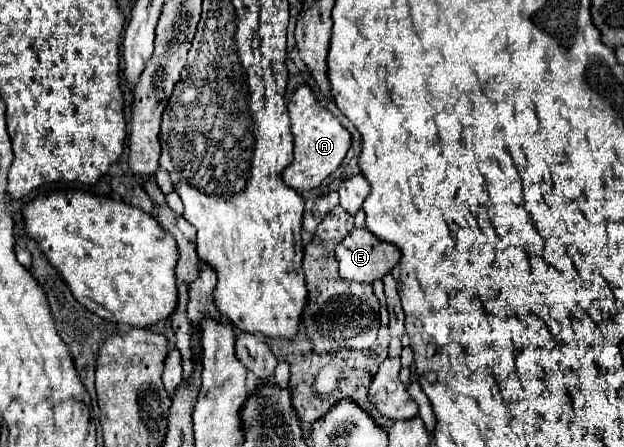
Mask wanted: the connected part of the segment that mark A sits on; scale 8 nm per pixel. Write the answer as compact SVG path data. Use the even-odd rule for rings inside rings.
M305 84L291 94L287 102L287 110L291 118L295 160L291 166L283 170L283 182L297 192L305 192L319 186L343 162L347 150L351 148L351 134L341 126L341 122L327 108L323 108L317 102L313 90Z

